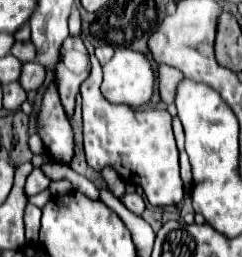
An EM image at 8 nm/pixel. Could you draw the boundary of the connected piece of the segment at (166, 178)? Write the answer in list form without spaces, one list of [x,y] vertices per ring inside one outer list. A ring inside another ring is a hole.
[[[91,56],[91,74],[81,84],[83,98],[83,142],[87,164],[93,170],[113,166],[125,182],[139,184],[153,206],[179,204],[185,196],[179,178],[179,156],[171,128],[171,114],[167,110],[131,110],[125,104],[111,104],[103,98],[101,86],[101,64]]]

